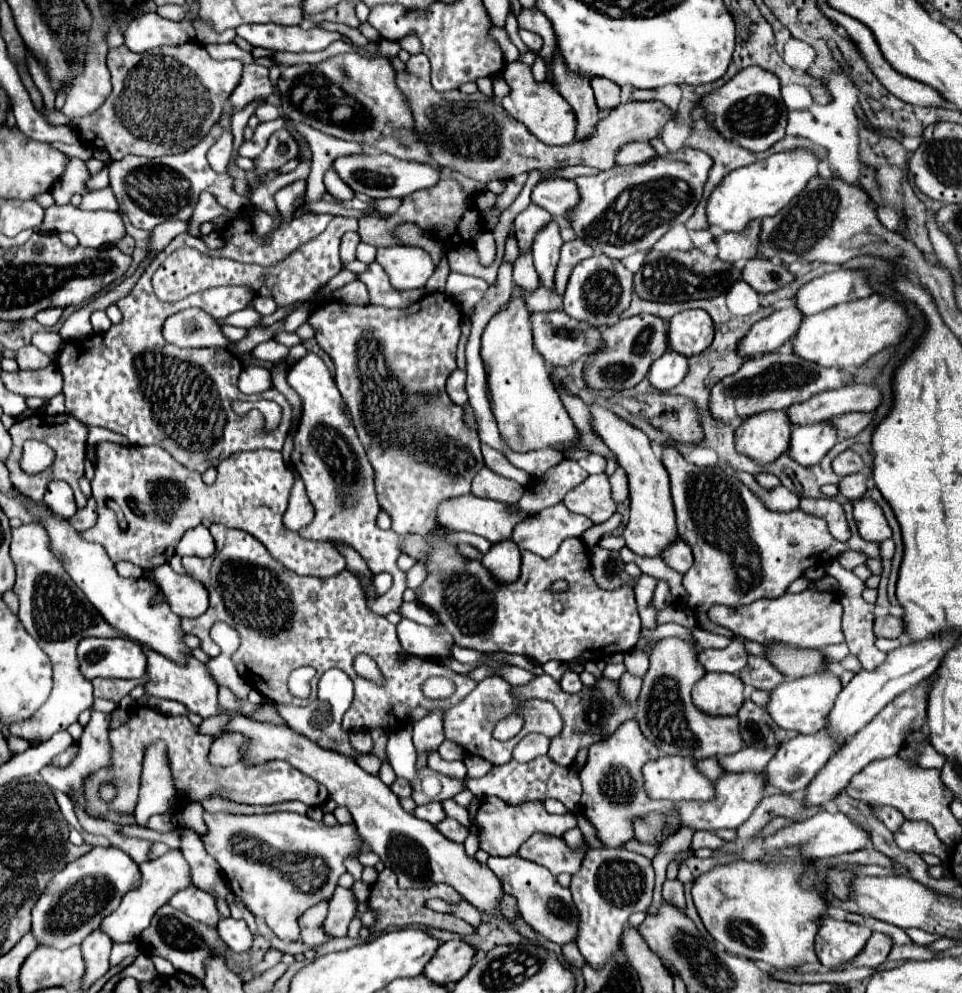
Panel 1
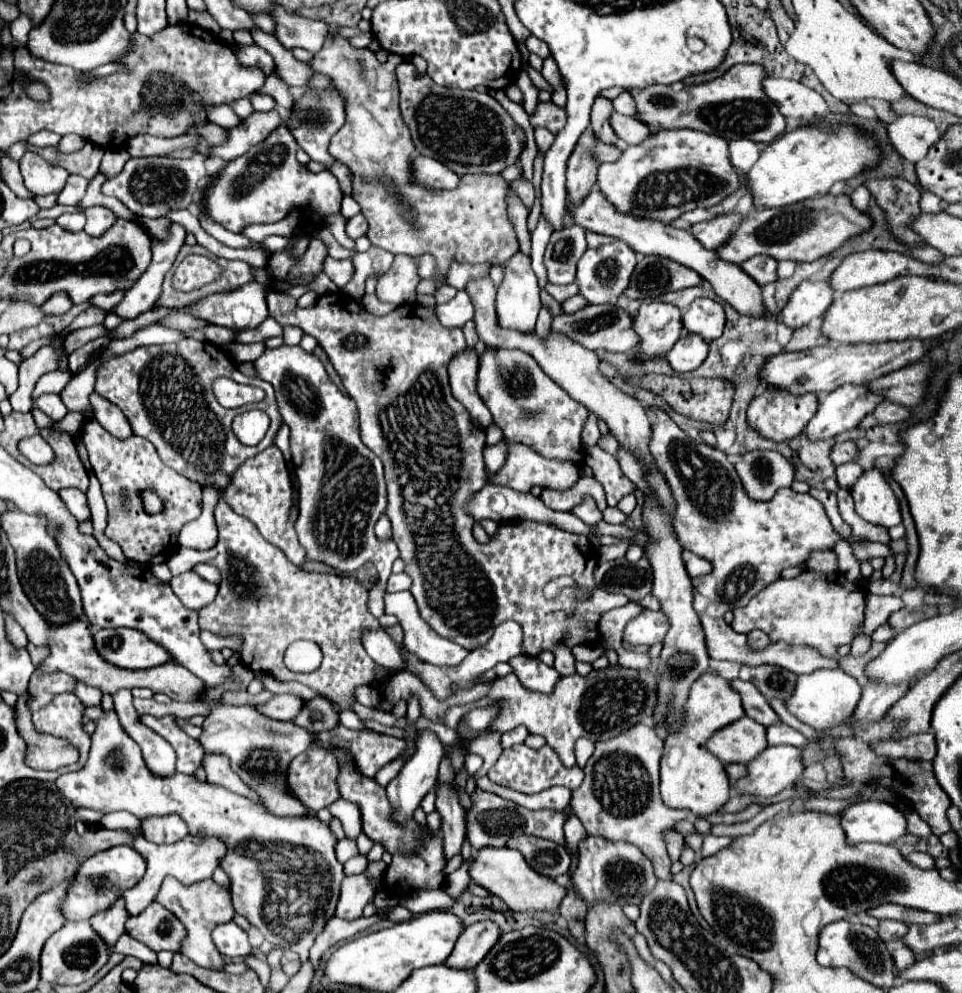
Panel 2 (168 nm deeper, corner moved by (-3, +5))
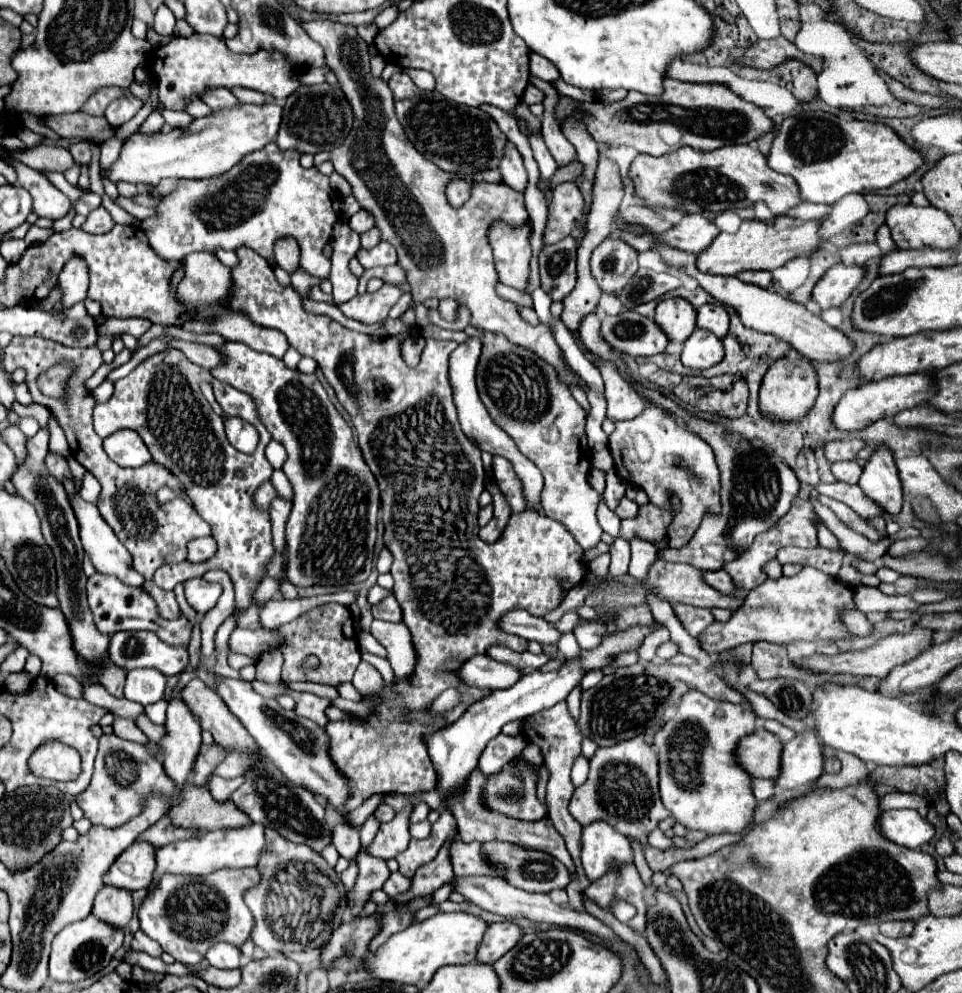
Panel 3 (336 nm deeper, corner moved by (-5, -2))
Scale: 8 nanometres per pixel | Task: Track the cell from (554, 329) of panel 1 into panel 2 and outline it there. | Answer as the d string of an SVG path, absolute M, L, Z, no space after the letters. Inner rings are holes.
M598 304L598 306L588 306L576 314L556 316L552 322L552 330L566 334L574 342L590 350L604 348L608 352L630 352L640 344L640 336L634 332L632 322L634 322L634 316L628 310L612 304Z

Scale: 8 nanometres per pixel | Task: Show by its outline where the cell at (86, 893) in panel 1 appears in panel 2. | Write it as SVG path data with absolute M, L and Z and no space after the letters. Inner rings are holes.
M118 846L108 848L104 852L98 852L82 862L78 870L78 880L70 886L70 892L66 896L66 918L68 920L90 920L94 912L110 908L110 904L122 896L124 890L138 884L138 880L146 872L146 860L130 846Z

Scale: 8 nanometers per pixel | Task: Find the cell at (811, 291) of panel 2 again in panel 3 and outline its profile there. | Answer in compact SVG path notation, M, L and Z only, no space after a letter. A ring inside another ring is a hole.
M838 263L832 269L828 269L824 277L816 283L810 299L816 301L824 311L840 307L862 277L864 277L864 267L846 267Z

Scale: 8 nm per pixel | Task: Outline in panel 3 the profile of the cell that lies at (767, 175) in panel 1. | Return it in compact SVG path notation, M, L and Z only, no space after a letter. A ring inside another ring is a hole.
M806 111L784 119L768 155L768 167L792 175L800 187L800 199L832 205L848 193L878 191L908 177L924 163L924 157L910 149L882 123L846 121L824 111Z

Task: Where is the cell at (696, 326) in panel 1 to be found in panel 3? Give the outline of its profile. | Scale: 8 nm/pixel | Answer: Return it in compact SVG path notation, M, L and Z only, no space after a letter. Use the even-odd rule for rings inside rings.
M702 305L698 309L696 325L700 329L712 331L718 335L718 339L722 339L728 333L728 311L722 305Z

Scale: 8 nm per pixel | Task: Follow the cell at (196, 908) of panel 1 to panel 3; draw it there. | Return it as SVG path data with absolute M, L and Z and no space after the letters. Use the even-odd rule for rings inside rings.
M256 867L216 871L206 877L188 875L164 875L156 889L144 899L138 917L140 929L158 941L166 953L176 961L196 967L204 961L204 955L216 939L228 939L230 935L244 937L242 927L254 925L254 917L246 907L242 893L256 885L260 879Z

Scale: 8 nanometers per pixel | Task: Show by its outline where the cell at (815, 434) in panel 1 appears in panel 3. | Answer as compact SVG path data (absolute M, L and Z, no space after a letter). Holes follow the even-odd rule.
M916 373L916 375L904 375L904 377L888 377L882 381L874 383L862 383L856 389L848 389L842 399L838 401L836 409L832 411L832 425L840 431L860 431L868 427L870 423L884 419L884 417L894 417L896 413L904 409L912 409L932 397L934 385L932 385L932 373Z

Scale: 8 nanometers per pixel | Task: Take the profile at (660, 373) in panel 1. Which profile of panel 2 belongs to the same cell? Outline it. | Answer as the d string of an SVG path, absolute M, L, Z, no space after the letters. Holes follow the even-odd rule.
M684 332L668 352L668 362L674 372L692 372L706 360L708 350L708 342L702 336Z

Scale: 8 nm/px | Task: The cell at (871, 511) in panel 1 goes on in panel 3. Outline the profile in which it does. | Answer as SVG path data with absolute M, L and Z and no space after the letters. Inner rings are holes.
M886 445L874 449L872 457L864 465L858 487L868 499L872 499L886 515L896 517L902 511L900 479L894 465L894 457Z

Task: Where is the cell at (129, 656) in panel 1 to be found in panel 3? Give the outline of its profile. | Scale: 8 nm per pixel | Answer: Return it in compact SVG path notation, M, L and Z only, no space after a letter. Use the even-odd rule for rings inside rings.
M120 631L112 635L108 657L126 671L158 669L166 677L182 673L184 667L188 665L186 647L168 645L160 641L156 635L152 635L150 631Z

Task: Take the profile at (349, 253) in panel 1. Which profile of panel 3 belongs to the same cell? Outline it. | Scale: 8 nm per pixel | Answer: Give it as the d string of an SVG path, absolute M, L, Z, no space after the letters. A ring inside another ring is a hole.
M360 209L356 215L352 215L352 219L348 223L350 223L352 231L356 231L358 235L362 235L362 233L366 233L366 231L370 231L374 227L374 217L368 211Z

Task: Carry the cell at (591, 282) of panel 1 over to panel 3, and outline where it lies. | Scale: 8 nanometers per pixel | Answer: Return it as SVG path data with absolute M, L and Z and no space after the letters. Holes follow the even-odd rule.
M610 239L594 249L590 269L602 293L620 293L628 285L628 279L638 271L636 255L638 253L626 243Z

